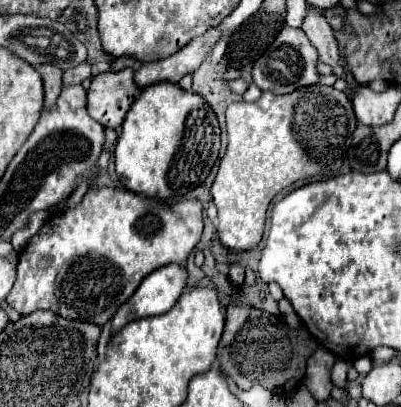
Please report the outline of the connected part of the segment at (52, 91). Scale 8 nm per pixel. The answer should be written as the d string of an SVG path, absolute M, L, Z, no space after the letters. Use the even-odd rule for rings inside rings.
M40 65L36 67L36 71L40 73L42 77L42 83L44 83L44 107L50 109L58 95L60 95L60 89L62 89L62 71L54 65Z

